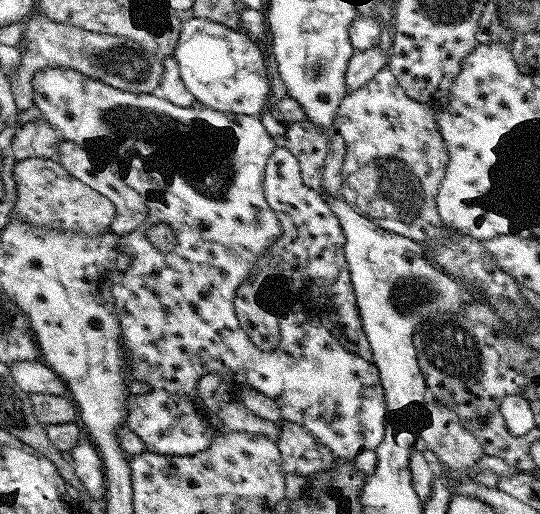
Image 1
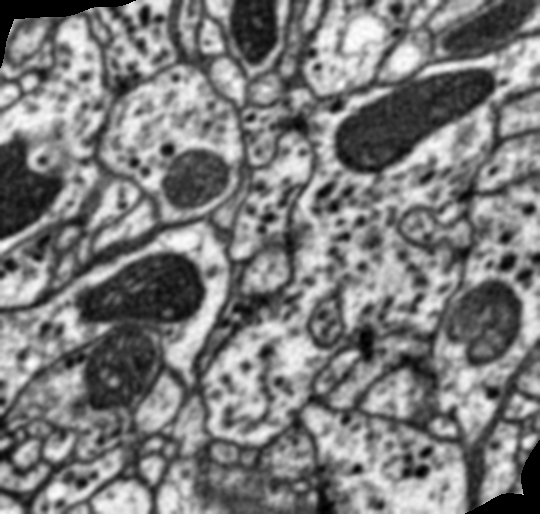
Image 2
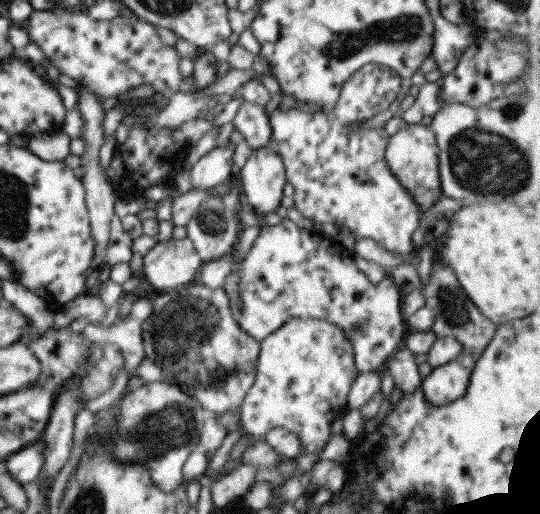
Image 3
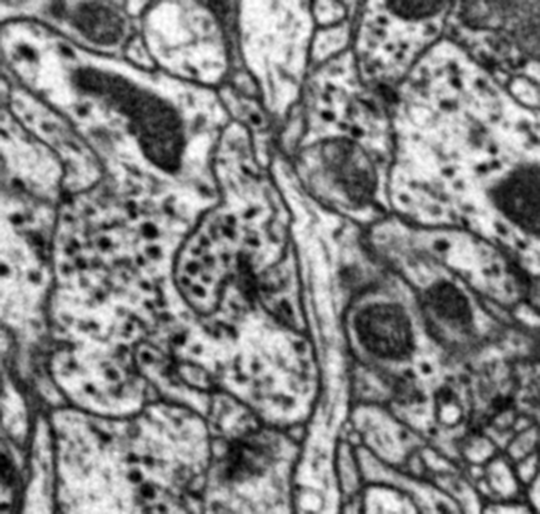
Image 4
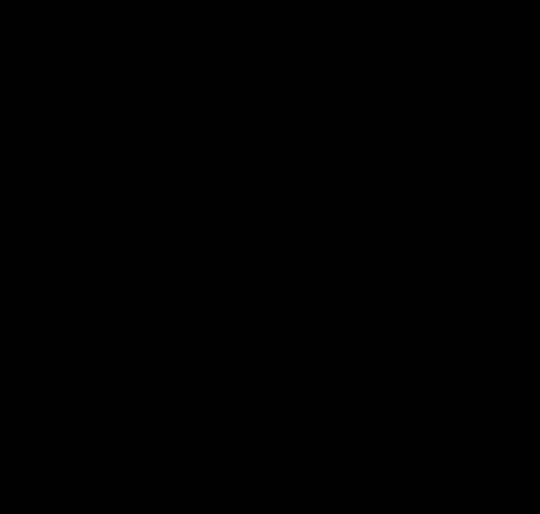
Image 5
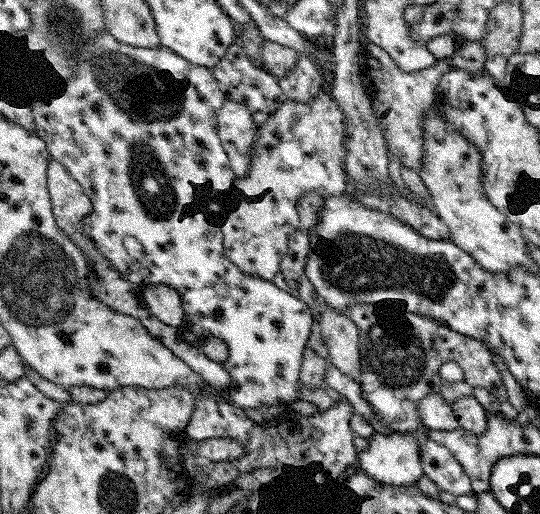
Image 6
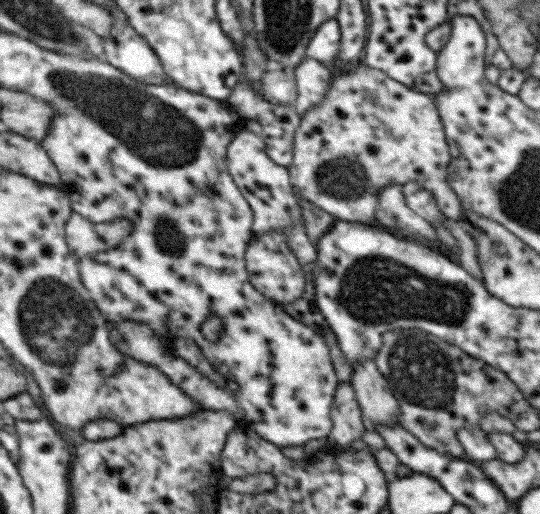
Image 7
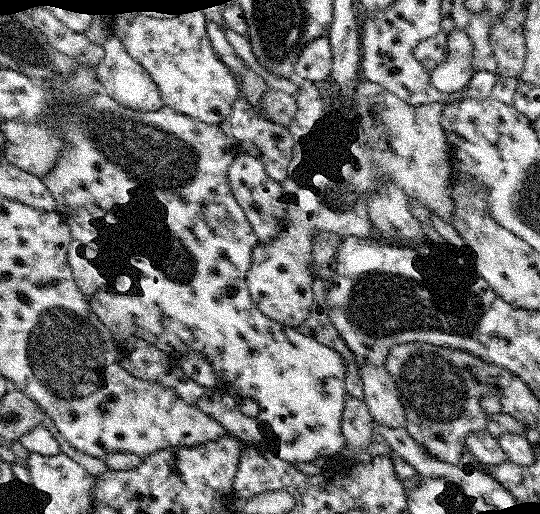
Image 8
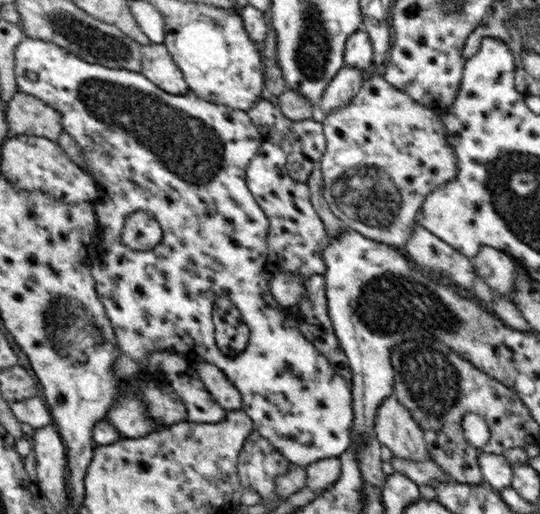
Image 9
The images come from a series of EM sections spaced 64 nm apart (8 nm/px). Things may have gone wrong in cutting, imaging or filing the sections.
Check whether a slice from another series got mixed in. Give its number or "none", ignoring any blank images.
3

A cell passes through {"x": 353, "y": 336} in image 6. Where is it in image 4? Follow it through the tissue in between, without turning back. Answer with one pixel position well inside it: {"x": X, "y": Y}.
{"x": 393, "y": 443}

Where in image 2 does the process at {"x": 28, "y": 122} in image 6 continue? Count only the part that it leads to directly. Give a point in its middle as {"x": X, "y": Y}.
{"x": 527, "y": 154}

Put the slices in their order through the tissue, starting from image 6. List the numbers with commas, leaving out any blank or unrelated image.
6, 8, 7, 2, 9, 1, 4

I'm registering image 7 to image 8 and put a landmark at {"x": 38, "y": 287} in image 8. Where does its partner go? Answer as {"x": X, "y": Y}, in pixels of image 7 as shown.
{"x": 33, "y": 254}

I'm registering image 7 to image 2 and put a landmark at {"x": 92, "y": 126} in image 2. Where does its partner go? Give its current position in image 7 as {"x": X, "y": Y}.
{"x": 447, "y": 126}

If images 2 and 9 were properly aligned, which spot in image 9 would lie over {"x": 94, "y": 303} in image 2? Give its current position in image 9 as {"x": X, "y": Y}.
{"x": 463, "y": 324}

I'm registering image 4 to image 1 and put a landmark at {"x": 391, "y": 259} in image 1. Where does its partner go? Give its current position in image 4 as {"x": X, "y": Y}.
{"x": 336, "y": 239}

